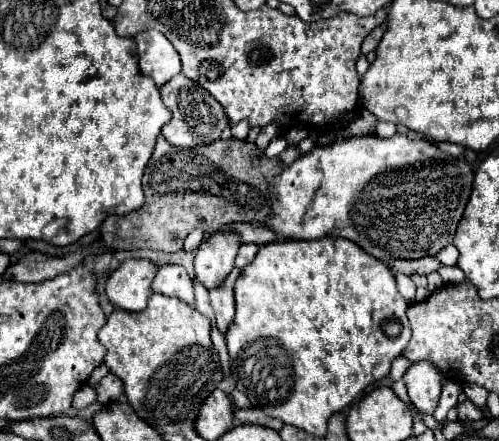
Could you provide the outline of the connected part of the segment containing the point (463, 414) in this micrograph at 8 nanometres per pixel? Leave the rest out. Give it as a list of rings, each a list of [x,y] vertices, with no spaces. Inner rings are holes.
[[[465,400],[459,404],[459,420],[471,422],[471,420],[481,420],[483,412],[479,406],[475,406],[471,400]]]

